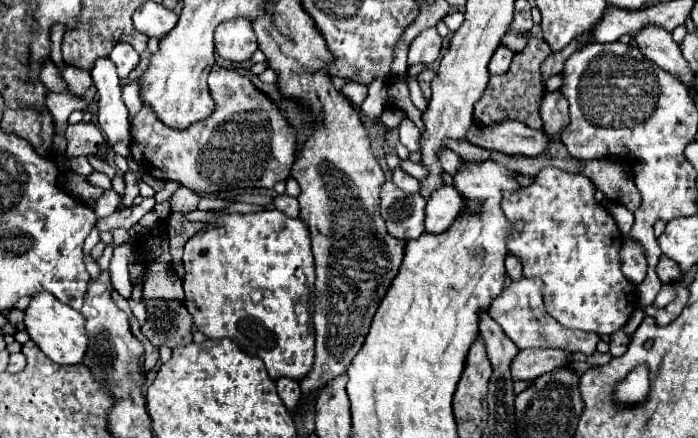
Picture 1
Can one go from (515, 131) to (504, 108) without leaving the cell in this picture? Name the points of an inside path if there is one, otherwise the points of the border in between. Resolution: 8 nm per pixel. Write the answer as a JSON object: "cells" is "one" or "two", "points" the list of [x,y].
{"cells":"two","points":[[474,125],[481,128],[492,128],[498,126],[500,123],[510,122],[512,120],[521,121],[522,123],[528,125],[528,127],[543,128]]}

